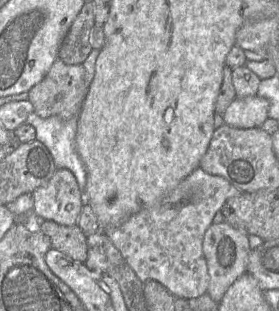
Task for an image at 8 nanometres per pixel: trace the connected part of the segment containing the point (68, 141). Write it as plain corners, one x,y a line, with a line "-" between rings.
33,111
28,115
26,122
35,128
36,139
47,147
56,167
70,170
84,194
87,171
76,149
78,117
43,118

